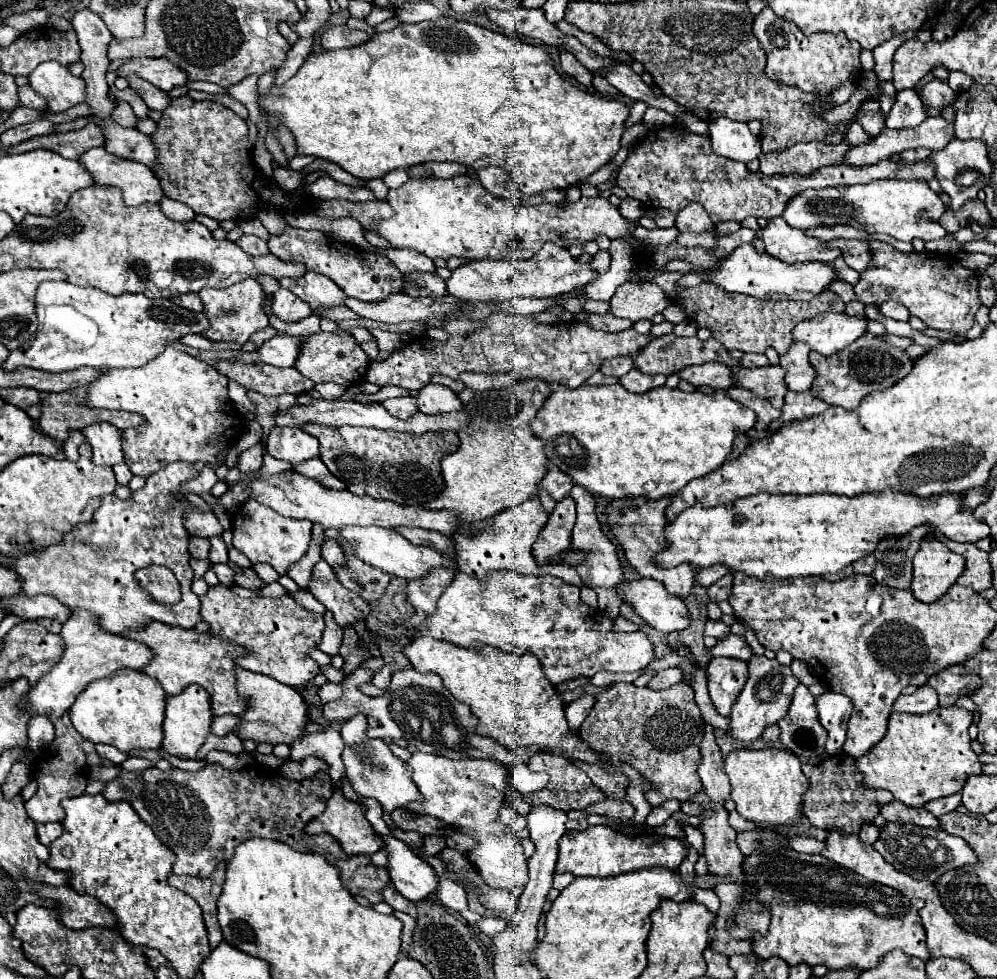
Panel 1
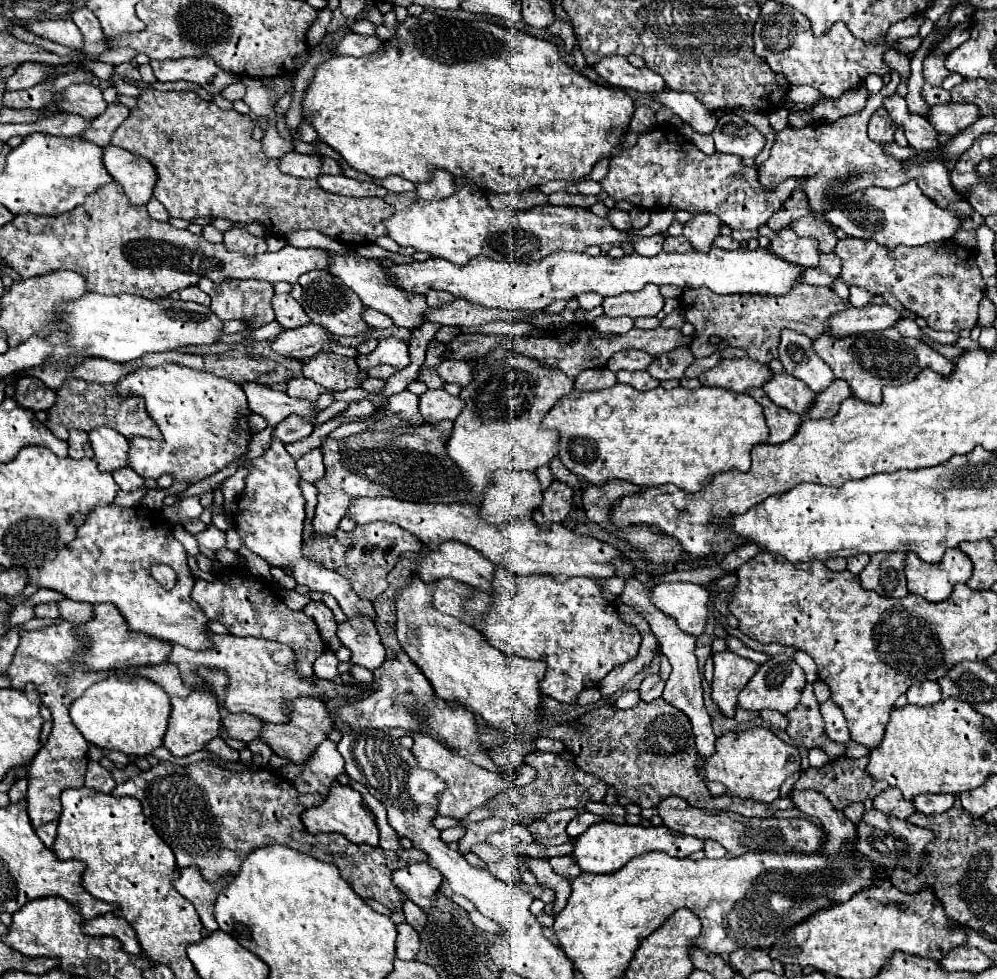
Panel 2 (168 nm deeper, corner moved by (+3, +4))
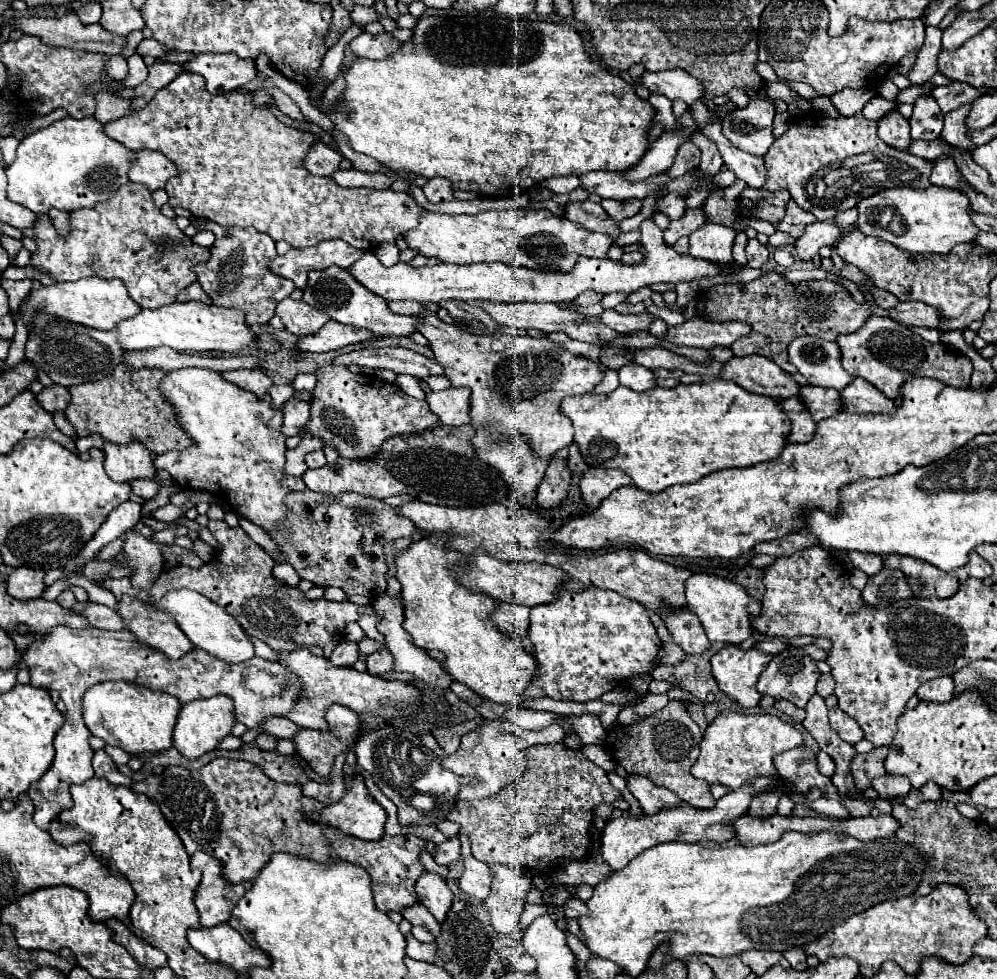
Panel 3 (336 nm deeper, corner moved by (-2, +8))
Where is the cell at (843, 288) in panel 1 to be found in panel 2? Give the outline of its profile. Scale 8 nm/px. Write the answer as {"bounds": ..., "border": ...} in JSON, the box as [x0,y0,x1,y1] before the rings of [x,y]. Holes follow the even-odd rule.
{"bounds":[804,268,836,288],"border":[[[806,268],[804,282],[806,282],[806,284],[816,284],[816,286],[828,286],[828,288],[834,288],[836,278],[830,276],[830,274],[826,274],[826,272],[822,272],[822,270],[818,270],[818,268],[812,268],[812,270]]]}

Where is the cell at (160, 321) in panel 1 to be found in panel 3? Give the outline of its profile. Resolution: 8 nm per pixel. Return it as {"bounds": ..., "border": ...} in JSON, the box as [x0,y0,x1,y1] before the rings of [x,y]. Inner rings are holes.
{"bounds":[119,302,281,352],"border":[[[173,302],[157,310],[143,308],[135,318],[119,324],[119,342],[125,350],[149,350],[159,346],[169,346],[177,352],[199,352],[199,350],[221,350],[239,352],[243,348],[259,348],[265,352],[277,352],[281,344],[271,334],[253,334],[245,322],[245,316],[233,308],[207,306],[203,302]]]}

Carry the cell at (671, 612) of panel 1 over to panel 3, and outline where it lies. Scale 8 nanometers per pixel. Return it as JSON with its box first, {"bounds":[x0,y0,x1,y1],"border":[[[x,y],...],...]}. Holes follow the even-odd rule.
{"bounds":[685,574,761,644],"border":[[[693,574],[689,582],[685,584],[687,590],[687,608],[693,610],[711,642],[723,642],[723,644],[741,644],[753,634],[751,618],[757,618],[761,614],[761,602],[745,592],[743,586],[739,586],[733,580],[711,576],[711,574]]]}

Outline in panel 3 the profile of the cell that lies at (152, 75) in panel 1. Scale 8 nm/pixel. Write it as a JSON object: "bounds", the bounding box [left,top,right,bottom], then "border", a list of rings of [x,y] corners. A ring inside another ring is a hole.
{"bounds":[187,54,257,94],"border":[[[199,54],[187,62],[187,70],[201,74],[211,94],[241,88],[257,74],[255,60],[243,60],[235,54]]]}

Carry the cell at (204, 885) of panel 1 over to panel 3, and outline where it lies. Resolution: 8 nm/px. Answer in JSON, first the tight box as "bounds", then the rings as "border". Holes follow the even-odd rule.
{"bounds":[191,852,251,926],"border":[[[195,852],[191,856],[191,866],[203,872],[201,884],[195,894],[195,906],[201,916],[201,926],[217,926],[231,918],[233,906],[251,888],[251,882],[231,884],[223,878],[221,862],[205,852]]]}

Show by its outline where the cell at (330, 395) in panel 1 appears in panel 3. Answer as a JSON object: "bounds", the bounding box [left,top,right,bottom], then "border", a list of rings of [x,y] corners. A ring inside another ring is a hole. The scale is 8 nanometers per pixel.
{"bounds":[281,398,309,436],"border":[[[289,398],[283,406],[283,426],[281,426],[281,434],[285,436],[299,436],[303,432],[305,420],[309,420],[309,402],[297,400],[297,398]]]}

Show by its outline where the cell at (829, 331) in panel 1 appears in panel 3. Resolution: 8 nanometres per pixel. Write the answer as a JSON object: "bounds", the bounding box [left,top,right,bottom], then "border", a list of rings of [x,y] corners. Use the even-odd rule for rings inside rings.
{"bounds":[889,302,941,328],"border":[[[901,302],[897,308],[889,310],[891,318],[905,326],[923,326],[923,328],[939,328],[941,316],[931,306],[923,302]]]}

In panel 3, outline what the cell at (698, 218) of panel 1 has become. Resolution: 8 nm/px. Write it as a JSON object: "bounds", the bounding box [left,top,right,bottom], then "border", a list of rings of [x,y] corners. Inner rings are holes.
{"bounds":[689,222,737,266],"border":[[[707,222],[701,230],[695,230],[689,236],[689,256],[715,262],[719,266],[731,266],[733,256],[731,248],[737,232],[733,228]]]}

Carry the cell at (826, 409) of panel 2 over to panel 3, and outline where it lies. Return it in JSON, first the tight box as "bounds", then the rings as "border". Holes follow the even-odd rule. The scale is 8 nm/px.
{"bounds":[841,378,897,416],"border":[[[855,378],[849,386],[841,390],[845,412],[853,414],[889,414],[893,416],[897,404],[873,388],[867,380]]]}

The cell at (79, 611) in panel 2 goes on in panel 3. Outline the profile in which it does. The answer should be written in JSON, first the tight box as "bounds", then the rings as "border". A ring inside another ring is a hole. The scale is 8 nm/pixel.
{"bounds":[81,602,125,630],"border":[[[91,602],[81,614],[83,614],[95,628],[103,628],[103,630],[123,630],[123,628],[125,628],[123,618],[121,618],[115,610],[107,608],[107,606],[103,606],[103,604]]]}

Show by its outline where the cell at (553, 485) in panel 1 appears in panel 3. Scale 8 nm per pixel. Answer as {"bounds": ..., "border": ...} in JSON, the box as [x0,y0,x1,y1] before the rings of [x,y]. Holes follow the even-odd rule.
{"bounds":[567,442,587,474],"border":[[[575,442],[569,446],[567,464],[569,464],[569,470],[571,470],[573,474],[583,474],[583,472],[587,470],[587,464],[585,464],[585,460],[583,460],[583,456],[581,456],[581,452],[579,452],[579,446],[577,446]]]}

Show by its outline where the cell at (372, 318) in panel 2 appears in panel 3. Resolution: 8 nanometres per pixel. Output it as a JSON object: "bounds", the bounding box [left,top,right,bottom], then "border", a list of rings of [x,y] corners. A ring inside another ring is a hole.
{"bounds":[389,302,423,316],"border":[[[391,302],[389,308],[395,314],[409,314],[409,316],[417,316],[419,312],[423,312],[421,304],[417,304],[417,302]]]}

